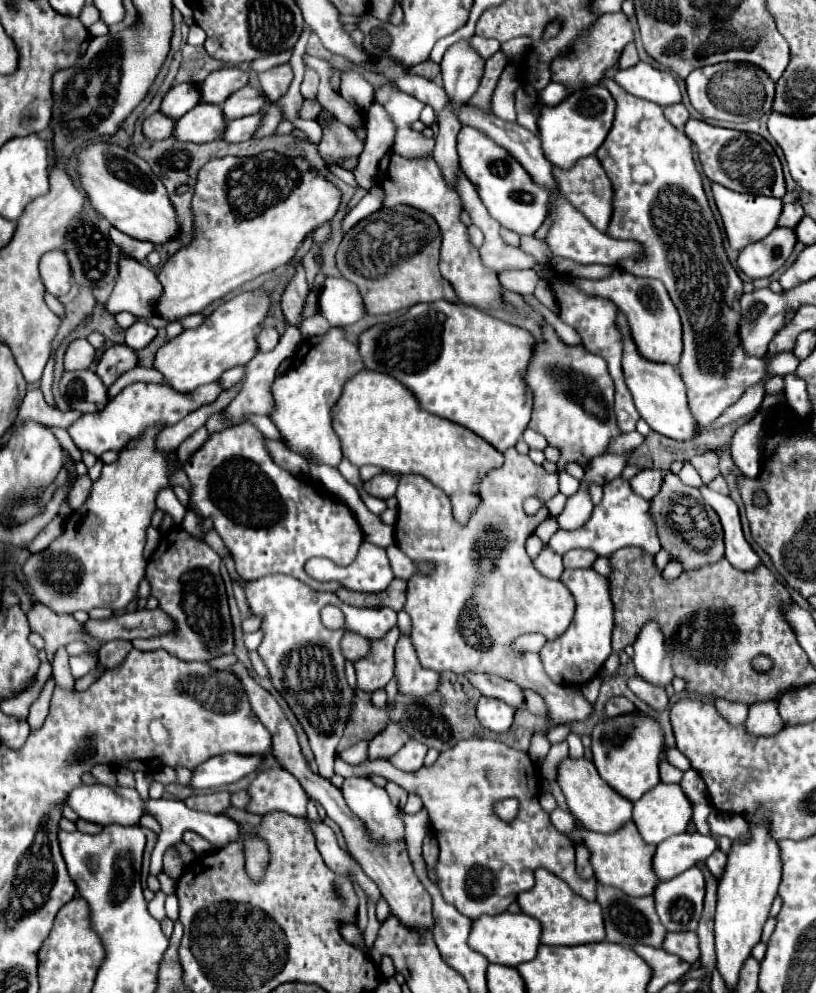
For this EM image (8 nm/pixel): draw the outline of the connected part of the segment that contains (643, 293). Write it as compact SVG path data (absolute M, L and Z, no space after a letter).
M613 270L607 278L601 280L573 280L573 284L583 290L585 294L591 296L601 296L607 298L611 302L615 302L627 316L629 320L629 328L633 334L633 340L639 348L639 352L653 362L667 362L677 366L679 364L679 356L681 356L681 322L679 322L679 312L673 306L665 286L659 280L653 278L641 278L635 274L629 274L627 270Z

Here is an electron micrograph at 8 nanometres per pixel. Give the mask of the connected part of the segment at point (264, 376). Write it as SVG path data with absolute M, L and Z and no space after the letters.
M289 326L289 328L283 332L279 344L277 344L271 352L257 352L257 354L253 356L253 360L251 360L251 362L247 364L247 368L245 368L245 370L247 370L247 380L245 380L241 392L231 400L231 404L229 404L227 410L225 410L225 414L229 414L229 420L239 422L239 420L241 420L243 416L247 416L247 414L269 414L269 410L273 408L273 398L271 398L271 394L269 394L269 386L271 386L271 382L275 380L275 372L277 372L279 364L281 364L287 356L293 356L293 354L297 352L301 340L303 340L301 332L299 332L297 328L293 328L293 326Z

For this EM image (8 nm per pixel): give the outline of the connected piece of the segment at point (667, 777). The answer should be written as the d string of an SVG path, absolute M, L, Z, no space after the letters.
M661 760L659 774L661 774L661 782L681 782L681 778L683 778L683 772L679 768L671 766L667 760Z

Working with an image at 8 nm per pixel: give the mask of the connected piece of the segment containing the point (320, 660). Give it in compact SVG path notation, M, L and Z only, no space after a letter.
M269 574L259 580L249 580L243 590L251 614L261 616L263 642L257 648L257 654L265 662L273 686L287 700L289 708L309 736L319 776L329 780L335 774L333 764L337 744L349 722L355 690L345 678L345 656L341 652L343 630L327 630L319 620L319 612L327 604L339 606L345 614L345 628L369 642L383 640L387 632L395 628L397 612L389 608L353 608L341 602L335 594L315 592L297 578L285 574Z

